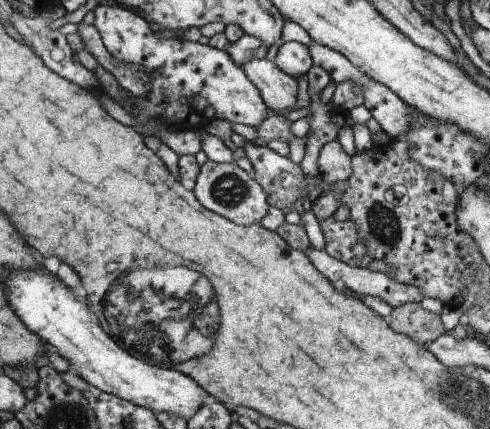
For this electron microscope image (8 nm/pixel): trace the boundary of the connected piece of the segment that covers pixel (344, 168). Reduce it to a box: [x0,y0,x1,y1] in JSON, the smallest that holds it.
[318,141,353,185]

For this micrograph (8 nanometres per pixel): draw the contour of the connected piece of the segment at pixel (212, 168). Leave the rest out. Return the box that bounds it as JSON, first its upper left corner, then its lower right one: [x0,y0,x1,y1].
[194,160,270,225]

